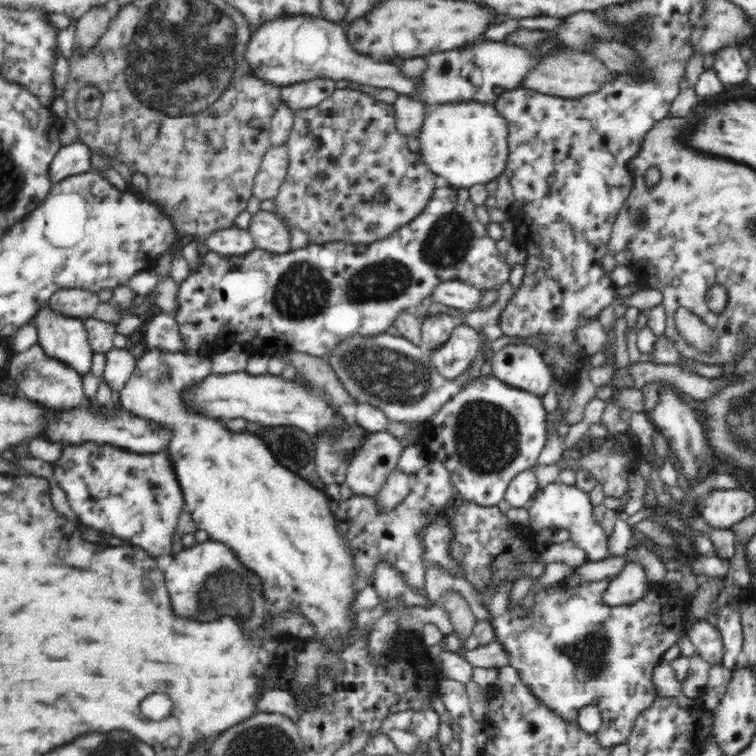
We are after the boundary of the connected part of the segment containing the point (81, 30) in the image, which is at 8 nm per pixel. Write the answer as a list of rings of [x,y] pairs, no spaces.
[[[104,4],[91,7],[77,20],[75,44],[82,48],[91,48],[95,46],[99,38],[107,31],[113,19],[108,6]]]

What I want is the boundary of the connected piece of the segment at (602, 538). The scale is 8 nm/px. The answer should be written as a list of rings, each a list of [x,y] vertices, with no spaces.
[[[554,482],[544,487],[535,497],[533,503],[530,503],[529,530],[536,533],[550,531],[561,532],[568,530],[570,532],[570,542],[574,543],[588,563],[602,562],[612,556],[608,539],[600,522],[594,516],[593,505],[590,503],[589,494],[582,492],[575,486],[568,486],[562,483]]]

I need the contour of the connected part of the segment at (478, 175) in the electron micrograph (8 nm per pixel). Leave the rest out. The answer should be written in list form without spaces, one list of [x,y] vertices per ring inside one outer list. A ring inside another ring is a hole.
[[[456,101],[427,106],[422,126],[416,130],[420,144],[420,161],[426,168],[446,180],[452,189],[469,189],[478,183],[496,179],[506,166],[506,120],[491,103]]]

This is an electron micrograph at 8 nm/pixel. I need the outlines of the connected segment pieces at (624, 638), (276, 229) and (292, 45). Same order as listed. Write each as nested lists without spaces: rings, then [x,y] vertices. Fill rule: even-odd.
[[[600,581],[596,584],[585,584],[584,586],[575,588],[575,591],[562,593],[561,595],[560,593],[556,593],[556,591],[552,591],[552,587],[554,586],[552,585],[549,589],[539,592],[535,598],[535,606],[528,618],[523,617],[520,606],[511,612],[507,611],[508,590],[512,588],[512,585],[506,585],[502,587],[499,593],[487,604],[487,609],[495,615],[493,625],[497,640],[502,643],[505,649],[510,653],[511,665],[516,668],[516,670],[519,670],[521,680],[532,687],[533,693],[536,694],[538,698],[541,698],[552,710],[565,716],[565,718],[577,718],[578,710],[588,704],[598,706],[601,711],[601,717],[603,718],[602,726],[597,730],[598,738],[604,746],[611,747],[627,740],[637,716],[643,710],[650,708],[655,701],[657,694],[654,683],[652,683],[652,670],[661,662],[664,652],[668,650],[668,648],[672,648],[672,646],[676,644],[676,639],[682,634],[682,614],[684,614],[684,609],[682,609],[682,598],[672,597],[672,594],[668,592],[663,585],[658,588],[651,588],[650,596],[636,604],[618,607],[607,606],[602,599],[602,594],[607,585],[608,582],[606,581]]]
[[[259,208],[258,212],[250,216],[246,229],[254,241],[254,248],[278,254],[290,251],[288,247],[290,232],[284,229],[276,214]]]
[[[277,14],[277,18],[268,20],[258,26],[246,49],[246,58],[257,74],[272,84],[290,86],[318,76],[347,79],[376,88],[390,88],[399,95],[420,99],[423,91],[421,79],[408,76],[391,62],[374,62],[373,59],[354,53],[342,33],[342,25],[324,19],[321,16]]]

